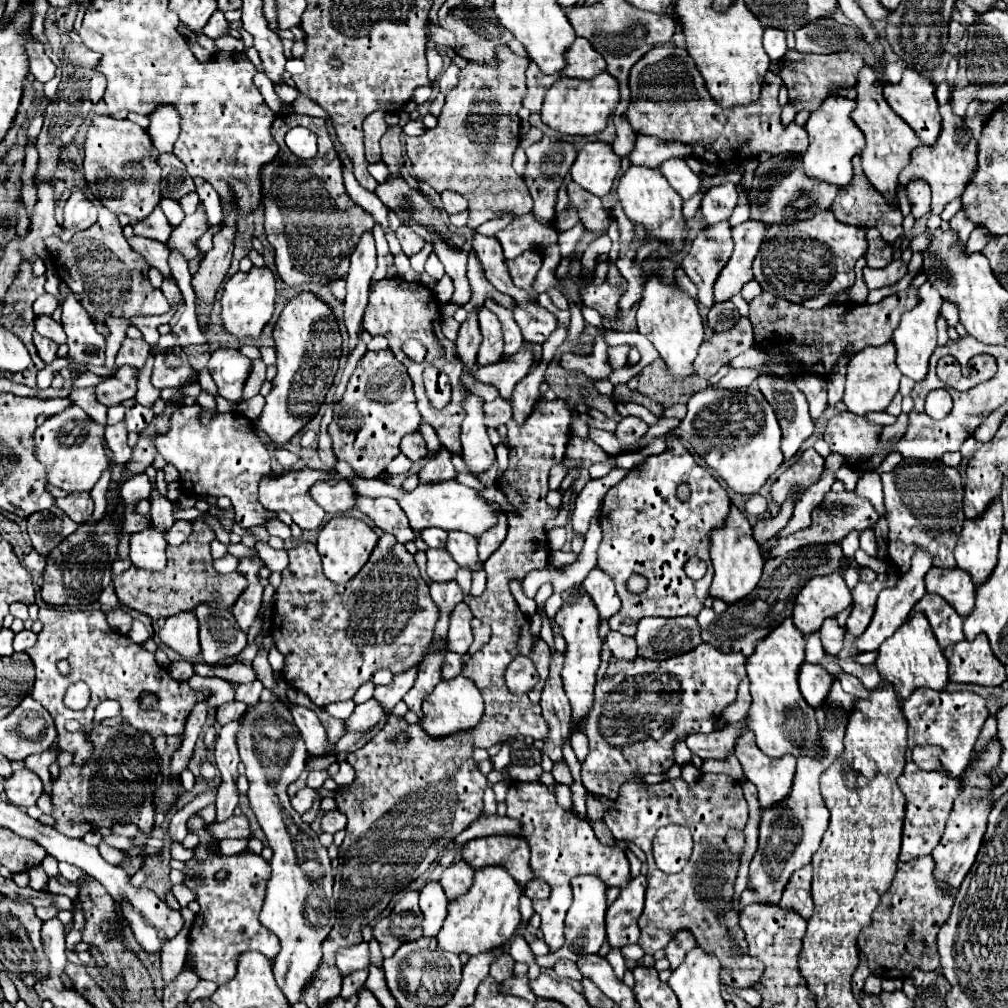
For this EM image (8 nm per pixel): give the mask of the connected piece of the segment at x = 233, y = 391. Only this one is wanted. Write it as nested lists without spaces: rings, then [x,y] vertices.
[[[235,347],[219,348],[211,353],[207,369],[219,387],[219,395],[239,403],[243,383],[251,373],[251,359],[241,355]]]

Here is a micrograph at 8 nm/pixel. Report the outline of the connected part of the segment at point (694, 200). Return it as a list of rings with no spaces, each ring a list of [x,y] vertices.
[[[697,192],[692,198],[684,201],[682,213],[686,221],[695,216],[700,207],[701,199],[701,195]]]

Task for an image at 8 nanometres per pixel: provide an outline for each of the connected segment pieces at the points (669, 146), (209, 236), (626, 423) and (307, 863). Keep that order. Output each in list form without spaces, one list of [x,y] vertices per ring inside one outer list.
[[[639,135],[635,143],[635,151],[629,155],[633,165],[647,165],[647,167],[659,167],[663,161],[671,157],[689,157],[693,147],[687,147],[685,143],[665,143],[657,137],[645,137]]]
[[[222,224],[213,226],[204,233],[201,239],[197,241],[197,249],[201,249],[202,252],[207,253],[211,247],[213,247],[213,235],[215,235],[222,227]]]
[[[623,417],[621,423],[617,425],[617,431],[615,435],[621,439],[621,441],[637,441],[641,439],[645,433],[647,433],[647,423],[637,419],[637,417]]]
[[[257,703],[255,707],[249,709],[249,713],[243,719],[241,731],[237,733],[237,747],[239,747],[239,757],[245,765],[245,775],[249,781],[249,805],[253,813],[257,815],[257,821],[267,837],[269,847],[273,849],[273,859],[271,859],[271,875],[267,881],[267,897],[265,905],[261,909],[259,921],[263,927],[273,931],[279,941],[281,941],[281,953],[273,961],[273,973],[279,989],[287,997],[287,1001],[293,1005],[295,1001],[301,999],[307,983],[311,981],[313,973],[319,967],[321,961],[321,943],[327,939],[329,931],[333,929],[335,923],[335,903],[333,903],[333,869],[331,869],[331,859],[327,855],[327,847],[319,843],[319,835],[301,821],[299,813],[291,807],[289,795],[287,795],[287,785],[295,781],[301,771],[305,769],[305,743],[293,723],[293,717],[289,715],[289,709],[283,703]]]

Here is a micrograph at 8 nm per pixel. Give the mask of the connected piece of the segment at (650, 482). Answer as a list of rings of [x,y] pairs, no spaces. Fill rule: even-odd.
[[[680,439],[667,441],[667,447],[659,455],[647,457],[643,463],[633,467],[625,479],[621,479],[615,487],[611,487],[603,499],[601,511],[599,511],[599,523],[603,529],[603,541],[599,545],[599,567],[609,573],[609,577],[615,581],[617,595],[621,599],[621,611],[609,619],[609,627],[613,631],[619,631],[621,635],[633,637],[637,631],[637,623],[643,617],[657,615],[657,617],[679,617],[679,615],[699,615],[703,609],[703,603],[709,595],[709,585],[713,579],[713,565],[709,559],[709,535],[713,529],[723,527],[727,513],[731,507],[731,499],[727,491],[721,487],[721,483],[705,469],[699,467],[693,459],[693,455],[683,446]],[[687,483],[691,489],[689,499],[683,503],[677,499],[677,485]],[[697,555],[707,563],[707,575],[699,581],[693,581],[685,575],[683,567],[689,561],[689,557]],[[637,573],[647,579],[647,589],[639,595],[627,591],[627,579]]]

